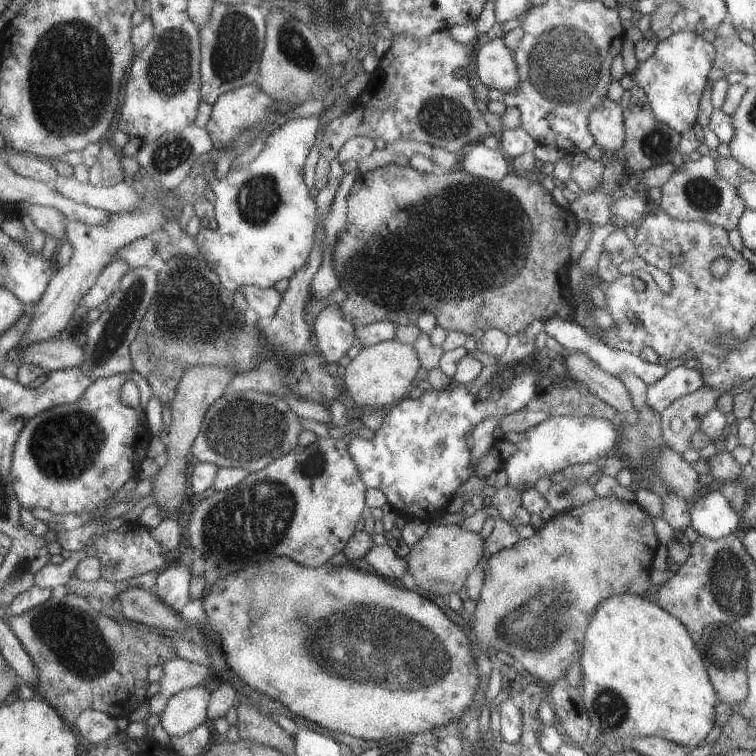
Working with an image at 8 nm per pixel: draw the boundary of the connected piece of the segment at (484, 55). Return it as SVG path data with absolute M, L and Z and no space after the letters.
M501 38L482 39L475 44L475 74L488 89L510 92L517 84L512 52Z

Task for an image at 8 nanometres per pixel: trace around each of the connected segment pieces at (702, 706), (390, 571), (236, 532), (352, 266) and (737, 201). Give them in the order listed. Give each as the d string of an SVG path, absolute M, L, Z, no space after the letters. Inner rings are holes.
M621 594L621 596L613 596L613 598L607 598L603 600L597 610L593 612L591 620L589 620L589 626L585 630L583 636L583 644L581 648L581 656L579 656L580 666L580 697L585 707L585 712L590 720L590 725L595 726L598 732L603 732L611 738L622 738L625 736L657 736L661 740L667 740L671 744L679 744L683 748L692 751L696 746L699 746L703 742L703 738L707 736L707 733L713 728L713 720L715 720L715 706L718 702L717 696L711 684L709 684L709 677L707 671L701 662L700 654L694 646L694 642L689 636L688 630L675 618L671 616L665 610L661 610L655 602L647 600L646 595L629 596L629 594Z
M373 545L371 550L362 558L369 564L369 570L386 580L399 582L403 574L407 574L407 562L405 557L399 557L384 545Z
M360 426L359 428L353 429L353 431L348 432L339 439L334 439L329 436L319 438L317 440L308 444L307 446L297 445L295 450L285 454L281 458L278 458L273 464L269 464L265 470L259 470L247 476L241 484L234 486L226 491L219 491L213 494L213 496L202 499L198 506L193 510L191 518L189 518L189 524L187 524L187 532L185 537L184 545L192 549L197 554L202 554L205 558L206 569L209 567L217 566L220 574L235 574L239 570L245 570L253 564L259 564L259 562L267 562L271 558L279 558L279 556L287 556L287 558L293 558L297 560L299 564L309 567L317 567L324 565L333 554L337 552L342 552L342 548L351 534L355 532L355 522L363 510L363 494L365 494L365 485L363 479L360 477L359 468L356 463L353 462L352 455L348 453L348 445L351 444L353 438L369 438L371 435L369 428L367 426Z
M385 163L375 167L366 173L360 173L356 178L352 190L347 198L348 228L337 239L337 246L333 247L333 259L337 260L336 274L341 274L341 288L345 291L345 298L337 303L341 311L341 318L352 325L368 325L375 321L389 321L394 325L415 325L415 320L423 314L433 314L433 306L437 302L449 302L449 300L463 300L467 304L467 312L475 312L475 324L481 322L485 328L499 329L508 337L525 330L533 320L549 320L549 318L573 320L575 307L571 304L571 292L568 282L570 270L569 242L578 227L576 213L563 208L553 201L541 184L527 180L509 172L499 182L493 182L483 178L471 178L466 172L457 168L449 174L435 174L435 172L418 172L409 165L400 166L393 163ZM479 294L483 294L485 314L487 318L479 320Z
M696 155L685 159L660 186L659 208L669 218L680 221L701 220L729 232L735 229L739 217L746 209L735 186L717 176L714 160L710 156Z

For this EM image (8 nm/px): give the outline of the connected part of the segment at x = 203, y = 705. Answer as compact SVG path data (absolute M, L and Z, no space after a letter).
M195 686L173 695L163 711L160 724L171 739L185 736L208 718L212 693L205 686Z

